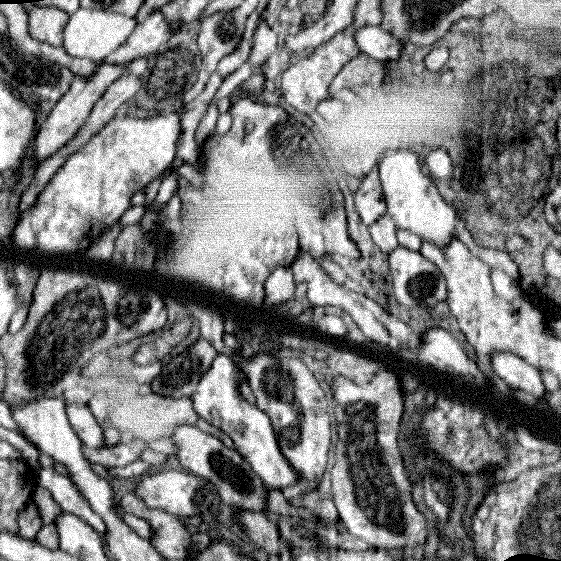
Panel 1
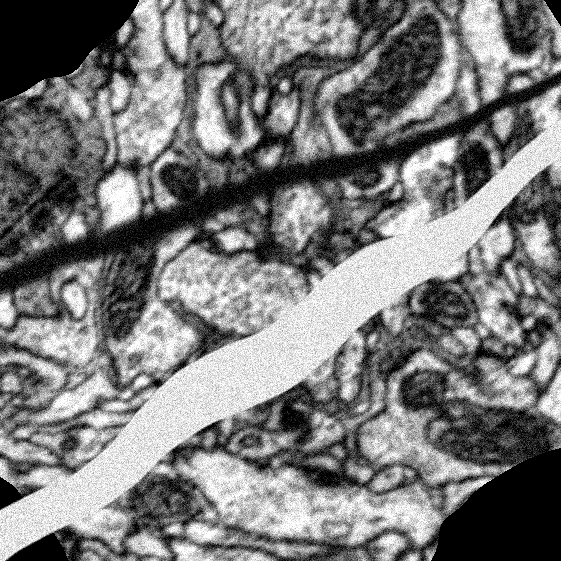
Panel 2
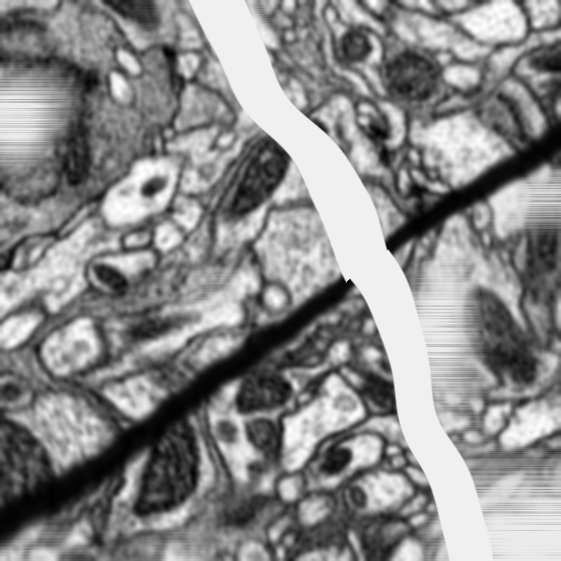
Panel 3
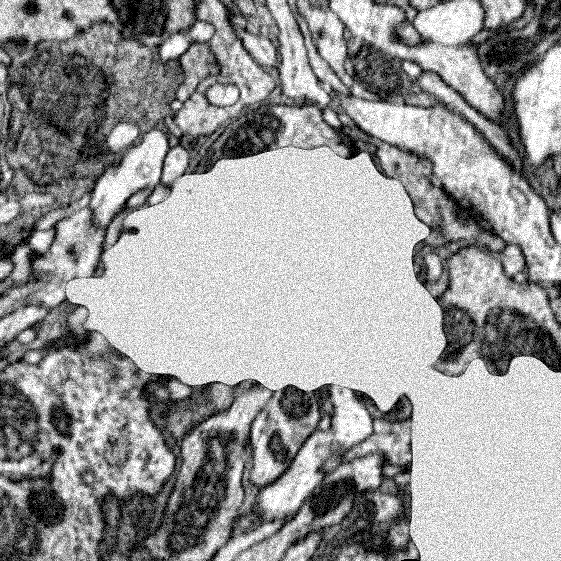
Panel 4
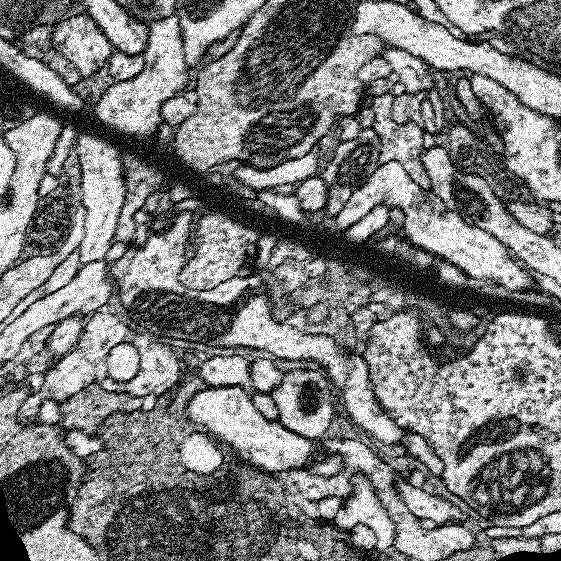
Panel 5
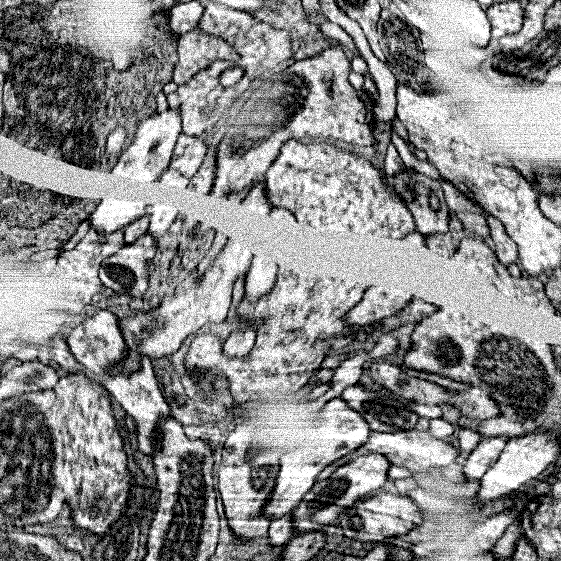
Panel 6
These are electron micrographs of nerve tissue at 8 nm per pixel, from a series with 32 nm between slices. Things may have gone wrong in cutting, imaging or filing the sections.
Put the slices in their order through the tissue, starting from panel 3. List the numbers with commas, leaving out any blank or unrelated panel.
3, 6, 1, 2, 4, 5

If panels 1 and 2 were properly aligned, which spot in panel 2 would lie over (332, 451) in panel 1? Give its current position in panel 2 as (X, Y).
(404, 127)

